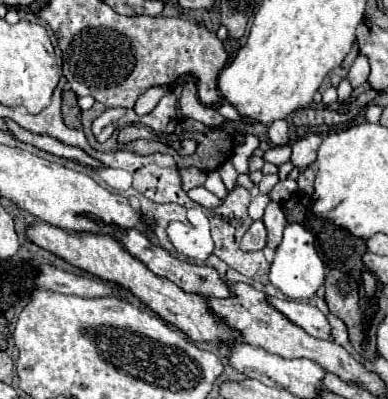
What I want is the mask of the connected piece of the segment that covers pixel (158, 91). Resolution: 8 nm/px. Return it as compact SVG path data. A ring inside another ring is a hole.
M155 86L155 88L149 88L147 92L143 92L143 94L139 96L139 100L135 102L133 110L135 110L139 116L149 114L149 112L157 106L157 102L159 102L169 90L171 90L169 86Z

